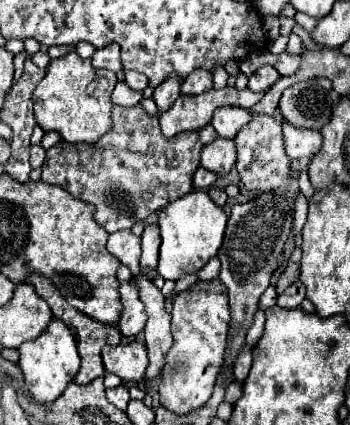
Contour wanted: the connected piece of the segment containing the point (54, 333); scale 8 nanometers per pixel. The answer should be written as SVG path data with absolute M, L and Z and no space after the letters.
M56 318L48 324L48 328L36 340L24 342L18 348L18 352L20 352L18 366L24 374L24 382L32 394L34 402L38 402L38 404L46 404L46 402L56 400L64 392L68 382L74 380L74 374L80 368L76 340L74 340L72 332L68 330L68 326L64 326L64 322L60 322Z

